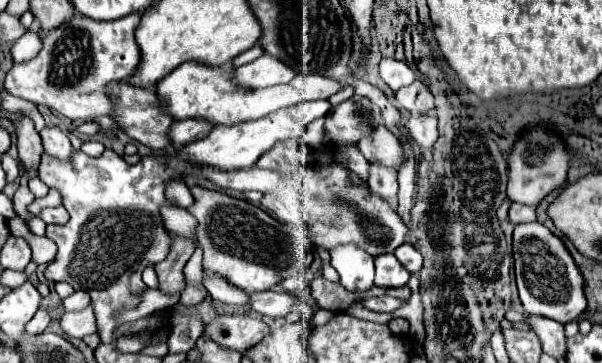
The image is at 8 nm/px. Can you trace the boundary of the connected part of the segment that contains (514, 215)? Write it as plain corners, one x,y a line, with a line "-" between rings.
510,202
508,218
510,218
510,222
512,222
512,224
534,222
534,220
536,220
536,214
534,214
534,206
526,206
526,204
518,204
518,202

